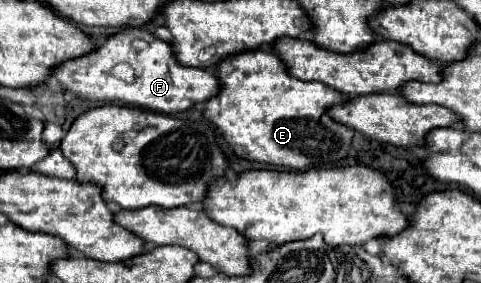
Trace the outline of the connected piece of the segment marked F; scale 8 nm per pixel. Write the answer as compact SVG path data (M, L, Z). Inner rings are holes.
M138 27L122 29L90 55L70 59L58 65L52 75L80 99L106 101L106 103L122 101L124 105L136 105L166 115L188 111L196 103L206 103L220 89L220 79L216 79L214 71L180 65L170 43ZM120 65L132 67L134 81L126 81L118 73Z

